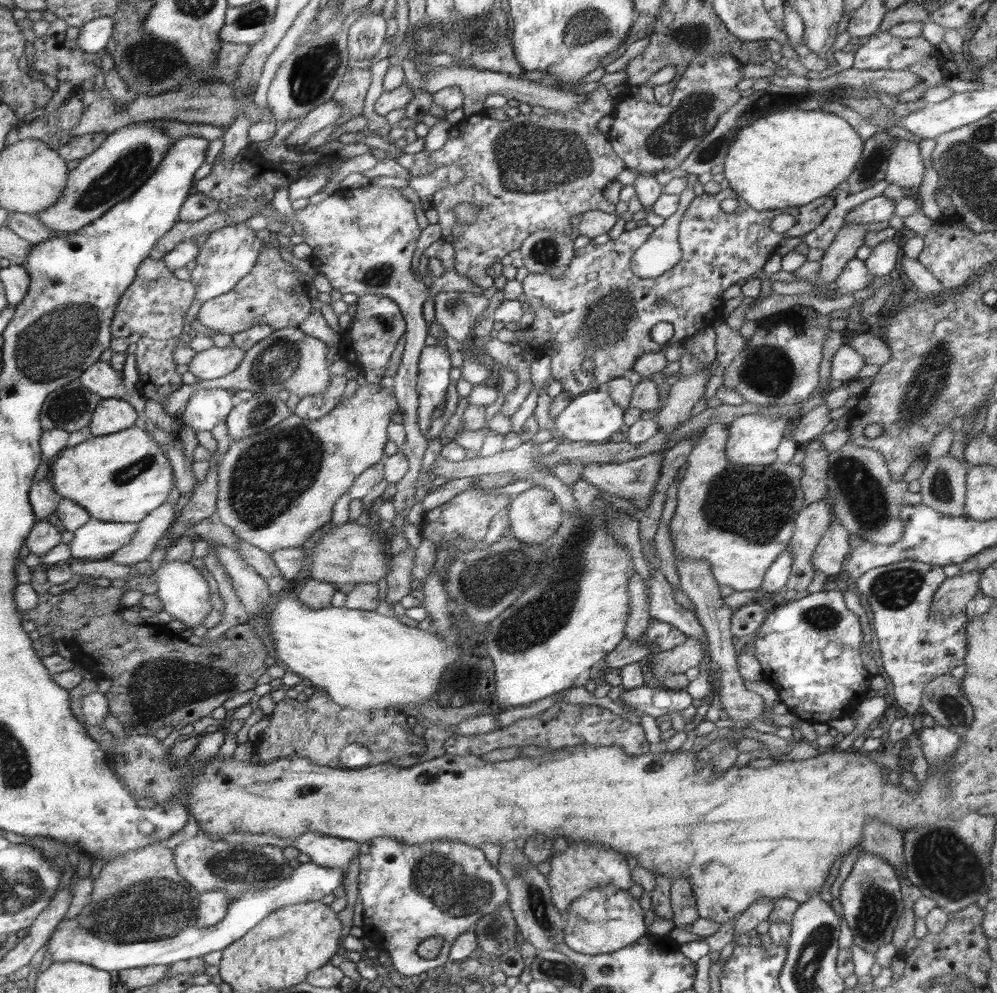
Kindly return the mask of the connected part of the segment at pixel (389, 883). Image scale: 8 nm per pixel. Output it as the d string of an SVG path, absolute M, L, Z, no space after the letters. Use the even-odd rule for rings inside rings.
M374 838L372 844L362 844L358 864L358 923L363 928L362 938L368 938L373 948L384 950L391 956L394 968L404 976L411 977L444 965L449 952L461 934L474 930L476 922L485 914L493 913L506 904L509 887L501 871L492 867L480 848L452 842L432 842L420 846L402 846L390 838ZM430 936L442 936L444 943L434 959L424 959L416 953L417 946Z

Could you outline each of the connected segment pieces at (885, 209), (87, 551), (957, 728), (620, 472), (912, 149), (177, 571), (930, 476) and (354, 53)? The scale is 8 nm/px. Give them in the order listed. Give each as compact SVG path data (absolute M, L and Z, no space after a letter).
M876 196L866 202L853 207L844 223L861 223L868 226L868 224L889 221L892 216L896 214L897 200L887 198L886 196Z
M91 518L74 531L70 545L72 559L98 561L126 546L135 535L138 523L102 522Z
M943 674L926 684L921 693L921 707L925 713L961 737L970 729L974 708L963 695L961 679Z
M668 448L659 450L659 452L654 452L642 458L628 461L625 464L585 464L581 468L581 475L579 478L593 484L600 490L606 491L610 495L634 500L634 504L644 513L649 505L650 495L654 492L655 484L659 479L661 473L660 468L663 465L663 454L666 451L668 451Z
M898 138L888 157L886 182L903 188L908 196L916 197L923 183L924 162L922 158L919 144Z
M170 561L166 565L161 565L155 572L156 583L158 583L158 592L156 595L164 607L164 612L172 615L180 623L186 625L186 629L192 631L204 622L204 618L210 614L212 604L210 604L210 590L200 574L198 568L184 564L184 562Z
M949 452L940 459L928 459L919 478L921 503L942 514L964 516L968 469L968 463L960 463Z
M382 11L364 13L349 26L347 31L350 58L371 59L385 44L386 21L382 17Z

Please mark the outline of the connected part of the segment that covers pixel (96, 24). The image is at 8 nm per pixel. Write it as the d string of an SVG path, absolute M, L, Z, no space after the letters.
M98 17L79 28L78 46L89 53L106 50L116 23L112 17Z

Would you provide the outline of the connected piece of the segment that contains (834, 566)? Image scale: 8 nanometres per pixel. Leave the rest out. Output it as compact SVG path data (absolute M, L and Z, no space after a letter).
M835 521L817 544L812 560L814 568L830 578L840 574L844 560L852 551L848 538L850 534L846 528Z

